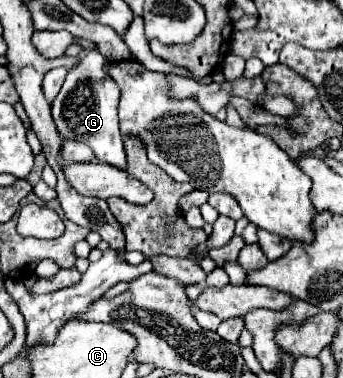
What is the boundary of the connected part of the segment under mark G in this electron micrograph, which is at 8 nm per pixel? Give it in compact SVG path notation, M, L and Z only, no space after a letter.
M91 50L79 56L79 64L69 70L63 88L59 90L51 104L51 116L63 138L83 142L91 146L97 160L117 168L125 168L127 162L117 120L119 86L103 72L103 64L109 64L109 60L103 58L99 50Z

